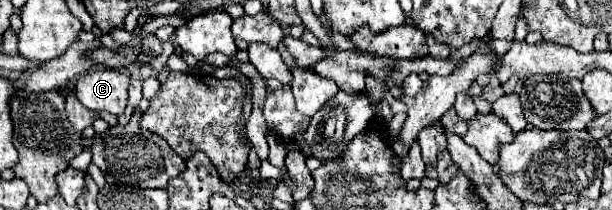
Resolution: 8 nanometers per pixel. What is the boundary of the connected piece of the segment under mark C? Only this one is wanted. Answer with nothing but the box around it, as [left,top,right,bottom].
[76,67,128,115]

